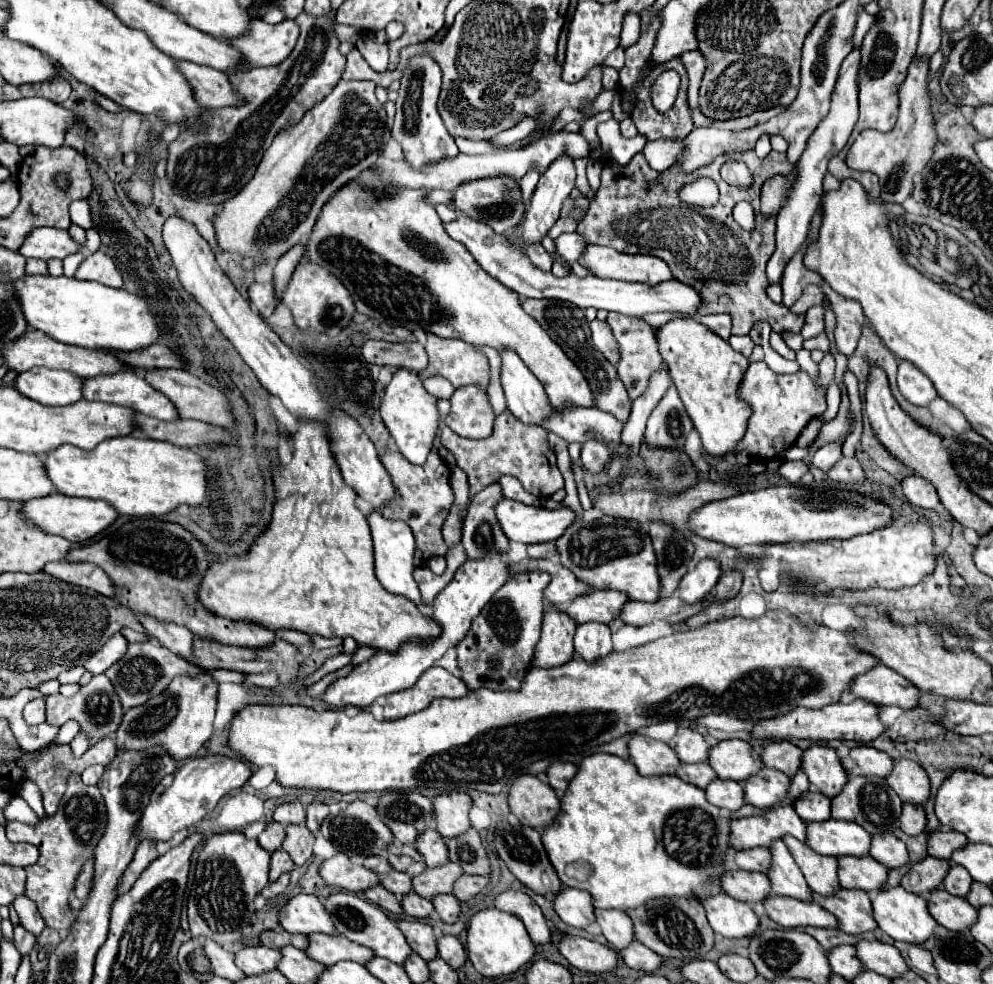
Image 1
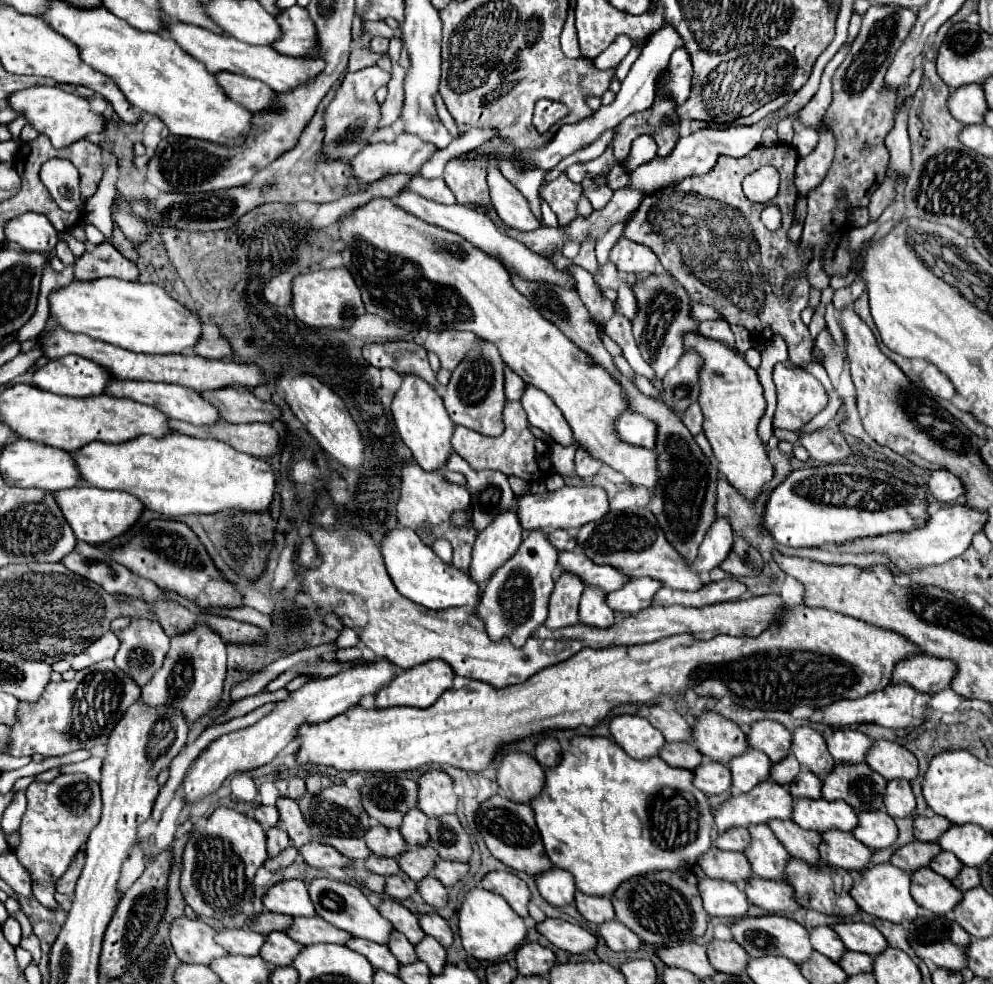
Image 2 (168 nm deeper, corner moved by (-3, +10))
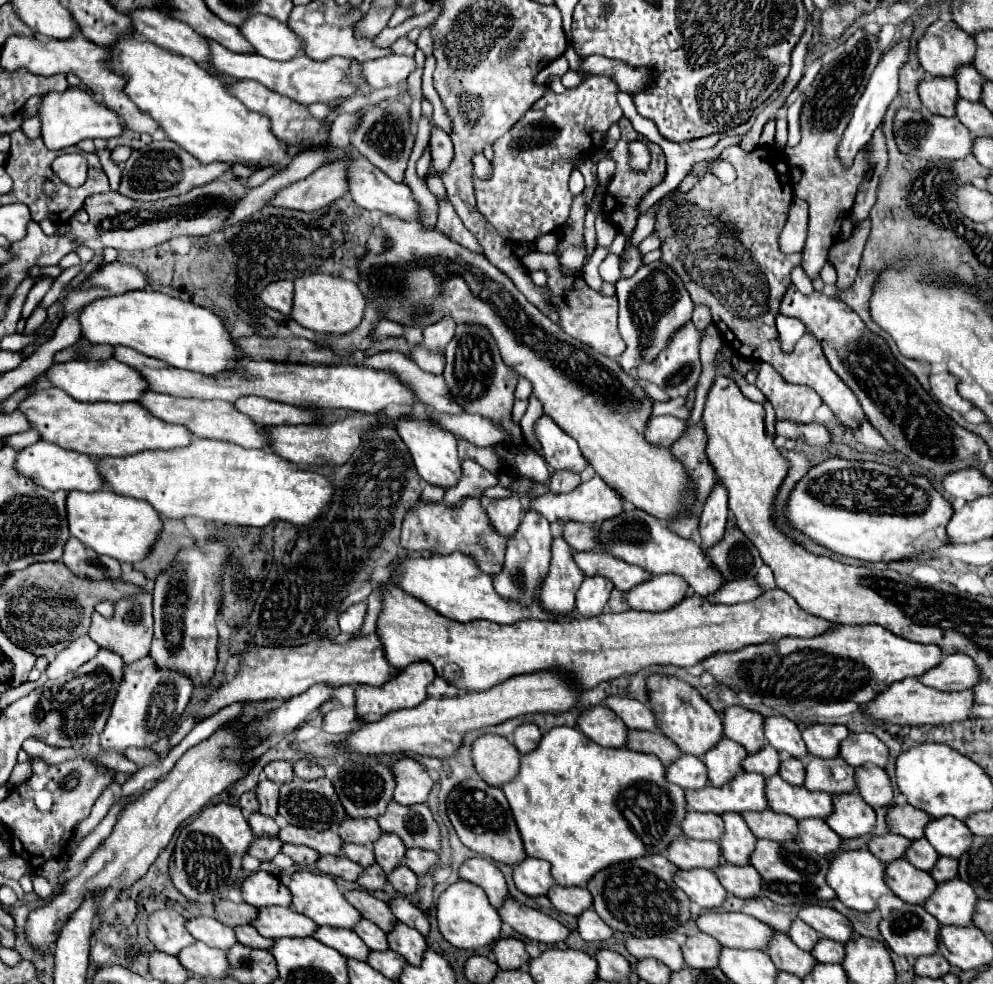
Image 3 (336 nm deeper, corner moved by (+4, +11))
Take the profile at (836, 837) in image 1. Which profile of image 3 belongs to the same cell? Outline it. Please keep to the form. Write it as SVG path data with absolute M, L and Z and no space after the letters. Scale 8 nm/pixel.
M778 774L766 778L766 800L774 812L784 812L796 820L826 818L832 814L832 796L826 792L810 792L784 782Z

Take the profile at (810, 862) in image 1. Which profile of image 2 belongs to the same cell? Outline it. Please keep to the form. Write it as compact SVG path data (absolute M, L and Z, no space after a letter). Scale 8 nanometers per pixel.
M773 819L769 823L769 827L777 835L777 839L783 841L783 845L791 853L791 857L799 857L801 861L809 861L807 865L821 865L823 863L823 859L819 857L819 841L823 841L821 833L799 829L799 825L795 825L795 821L791 821L791 819L789 821Z

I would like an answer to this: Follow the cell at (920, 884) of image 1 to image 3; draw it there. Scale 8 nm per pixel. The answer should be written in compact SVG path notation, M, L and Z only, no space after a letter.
M886 832L882 836L872 836L868 840L868 850L878 856L878 860L882 860L884 864L892 862L892 860L898 860L904 856L904 850L908 848L908 838L904 836L898 836L898 834L892 834L892 832Z

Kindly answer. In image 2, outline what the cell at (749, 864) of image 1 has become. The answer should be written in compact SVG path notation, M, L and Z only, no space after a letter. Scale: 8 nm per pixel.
M735 827L735 829L725 831L723 835L713 837L713 845L717 845L719 849L725 849L725 851L741 851L743 853L743 849L749 843L751 843L751 837L749 837L747 829L743 829L743 827L741 829Z

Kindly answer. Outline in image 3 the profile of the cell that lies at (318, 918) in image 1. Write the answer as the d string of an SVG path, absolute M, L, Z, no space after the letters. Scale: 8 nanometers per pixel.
M254 872L242 882L242 898L254 908L290 906L290 892L280 880L268 872Z

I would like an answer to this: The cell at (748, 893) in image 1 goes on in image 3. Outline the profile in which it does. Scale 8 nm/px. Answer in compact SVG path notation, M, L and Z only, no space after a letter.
M680 836L680 840L672 840L672 844L668 844L668 860L676 864L680 870L688 868L714 870L722 862L722 854L716 842Z

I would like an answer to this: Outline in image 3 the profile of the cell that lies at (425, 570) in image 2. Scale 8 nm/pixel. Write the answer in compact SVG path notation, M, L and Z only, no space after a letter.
M454 552L448 556L430 556L430 558L406 558L400 566L400 588L408 594L412 594L414 598L418 598L420 602L424 602L426 606L430 606L432 610L440 612L446 618L452 618L456 622L472 622L472 620L488 620L488 622L496 622L496 624L516 624L522 620L558 620L558 622L568 622L576 618L576 612L564 614L564 616L556 616L550 614L548 610L544 610L544 606L540 604L540 588L536 588L534 592L534 600L532 604L520 604L516 600L508 600L502 598L494 586L492 586L492 576L482 572L476 564L474 558L462 554L462 552Z

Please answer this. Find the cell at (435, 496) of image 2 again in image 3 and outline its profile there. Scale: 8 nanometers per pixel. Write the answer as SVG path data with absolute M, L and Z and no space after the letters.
M468 498L462 506L454 506L454 508L446 508L444 504L418 502L414 510L406 514L406 520L402 524L402 540L400 540L400 544L410 552L430 550L432 554L452 554L460 550L476 558L480 570L484 570L486 574L498 574L502 570L506 542L508 538L498 536L498 532L492 530L488 514L482 508L480 500L476 498Z

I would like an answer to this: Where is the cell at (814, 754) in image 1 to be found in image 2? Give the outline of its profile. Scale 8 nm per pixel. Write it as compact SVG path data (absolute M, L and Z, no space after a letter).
M807 725L793 731L793 755L799 759L803 769L815 773L821 779L835 767L823 735Z

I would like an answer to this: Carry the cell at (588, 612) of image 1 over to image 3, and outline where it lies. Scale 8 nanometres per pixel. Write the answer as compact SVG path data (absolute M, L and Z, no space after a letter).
M662 574L652 576L628 592L628 604L634 610L646 612L666 612L680 604L688 596L688 584L684 584L682 576L676 574Z

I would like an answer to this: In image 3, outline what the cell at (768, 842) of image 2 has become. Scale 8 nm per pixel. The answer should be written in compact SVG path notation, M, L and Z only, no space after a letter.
M724 812L724 836L720 836L720 852L726 862L736 866L746 866L754 850L756 836L748 832L744 818L736 812Z

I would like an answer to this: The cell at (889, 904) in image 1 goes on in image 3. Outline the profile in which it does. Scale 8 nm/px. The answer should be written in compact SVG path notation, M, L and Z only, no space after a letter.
M848 850L848 852L836 854L830 860L826 882L828 886L832 886L832 890L836 892L842 904L858 912L874 910L878 906L878 898L882 894L890 894L890 888L884 882L884 864L876 856L872 856L872 852L868 850Z

